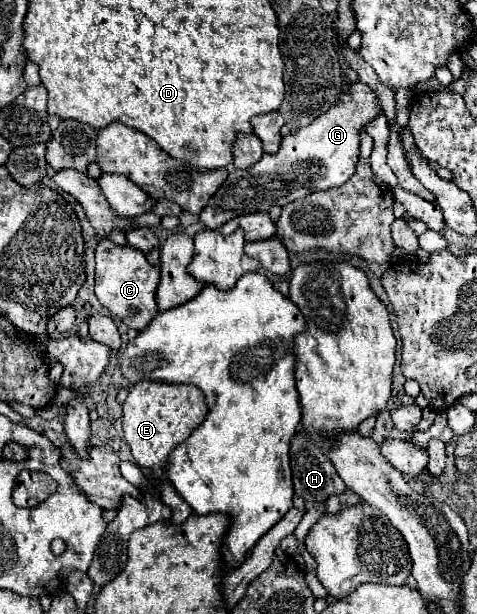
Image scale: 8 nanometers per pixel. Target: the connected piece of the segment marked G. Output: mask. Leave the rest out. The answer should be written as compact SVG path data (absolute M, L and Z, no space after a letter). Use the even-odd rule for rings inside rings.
M352 83L352 93L342 95L336 105L332 105L310 125L302 127L298 133L286 135L278 153L264 153L262 159L250 169L236 169L230 173L220 185L220 191L202 209L200 221L208 229L218 229L236 215L248 215L254 211L268 213L274 205L284 207L310 193L344 185L356 169L358 133L376 113L380 113L380 101L376 93L364 83Z

